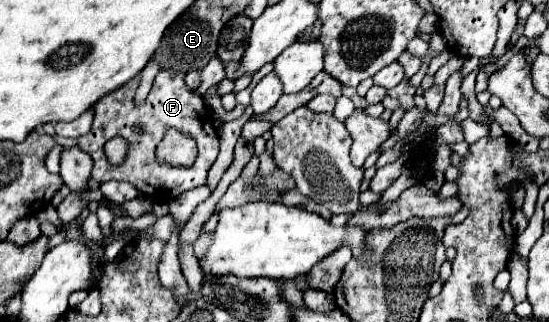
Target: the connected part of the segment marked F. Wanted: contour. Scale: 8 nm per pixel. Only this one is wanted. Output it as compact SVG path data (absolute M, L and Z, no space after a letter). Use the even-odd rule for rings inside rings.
M169 68L159 70L159 74L153 80L153 88L143 104L135 104L135 90L137 90L139 82L141 82L141 78L135 76L123 88L111 92L109 96L103 96L93 106L93 110L95 110L93 128L89 134L79 138L77 146L83 152L87 152L95 162L93 170L91 170L93 180L97 180L97 182L125 180L125 182L133 184L139 190L139 194L143 194L143 196L149 196L153 200L163 200L163 202L173 200L181 192L205 184L207 170L213 166L213 162L219 154L219 134L213 124L213 114L211 114L209 106L205 104L203 96L199 96L197 92L193 92L185 86L183 74L171 72ZM169 128L187 132L197 140L199 154L191 168L173 168L167 164L159 164L155 160L153 150L161 142L161 138L165 136L165 132ZM113 136L121 136L131 144L127 160L121 166L111 166L103 154L103 144L107 140L111 140Z

